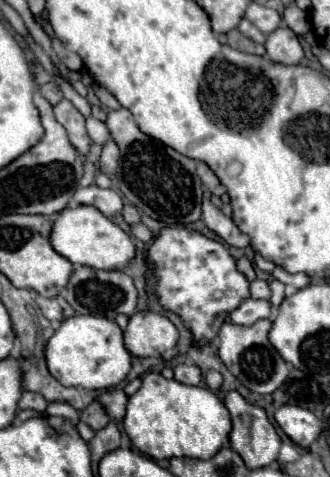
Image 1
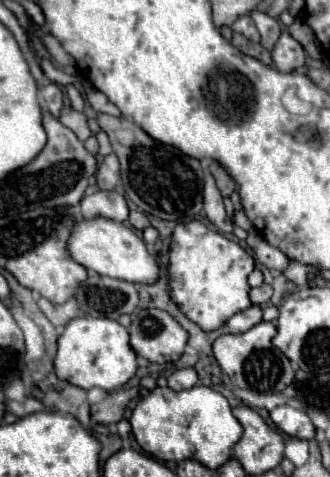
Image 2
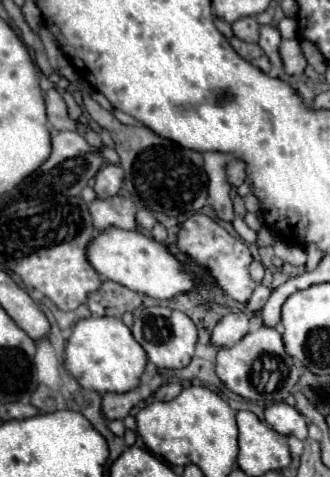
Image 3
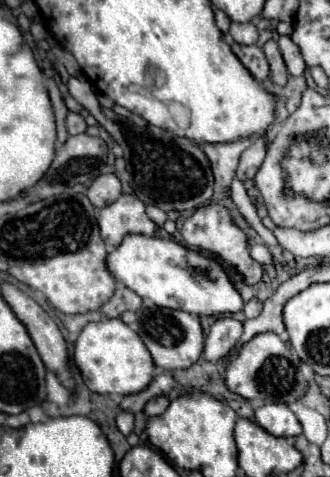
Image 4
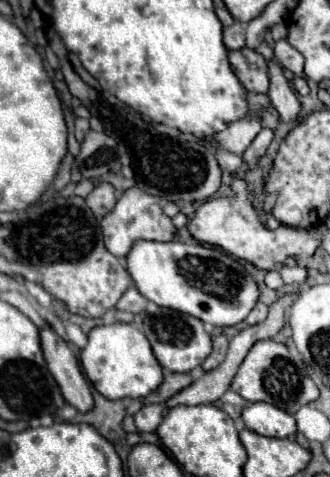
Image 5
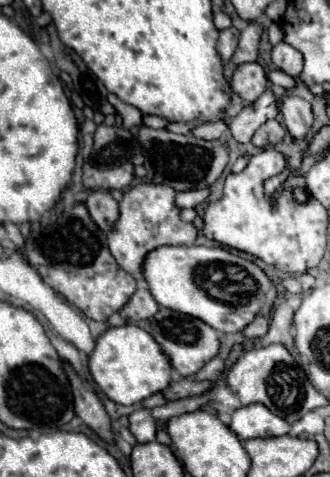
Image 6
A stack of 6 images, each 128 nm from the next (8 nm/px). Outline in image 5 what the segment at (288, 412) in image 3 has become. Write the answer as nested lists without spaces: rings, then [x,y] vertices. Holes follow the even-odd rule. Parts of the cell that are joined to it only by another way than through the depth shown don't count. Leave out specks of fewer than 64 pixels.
[[[254,402],[242,410],[246,428],[262,436],[292,438],[296,434],[296,420],[292,414],[268,402]]]

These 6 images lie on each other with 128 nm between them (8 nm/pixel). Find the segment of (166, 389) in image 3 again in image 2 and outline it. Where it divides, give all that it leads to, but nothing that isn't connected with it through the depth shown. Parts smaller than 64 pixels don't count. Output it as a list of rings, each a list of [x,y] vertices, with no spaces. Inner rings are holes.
[[[180,368],[168,376],[168,386],[172,390],[186,390],[196,386],[196,382],[198,382],[198,374],[194,368]]]

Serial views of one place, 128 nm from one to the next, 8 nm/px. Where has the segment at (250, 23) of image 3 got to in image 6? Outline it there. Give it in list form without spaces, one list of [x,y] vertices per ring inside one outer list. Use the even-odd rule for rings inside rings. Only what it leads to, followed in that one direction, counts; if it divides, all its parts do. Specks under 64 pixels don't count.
[[[226,28],[220,32],[220,40],[218,40],[218,54],[222,58],[224,64],[228,64],[238,48],[238,42],[240,42],[240,30],[238,28]]]

